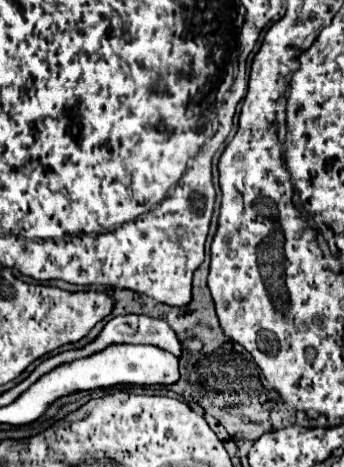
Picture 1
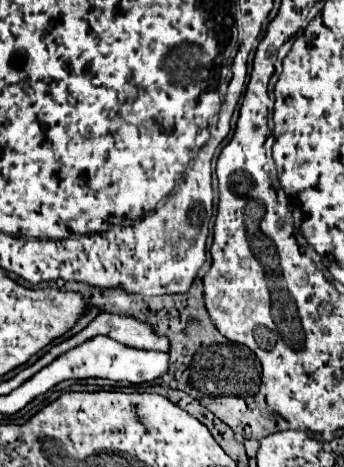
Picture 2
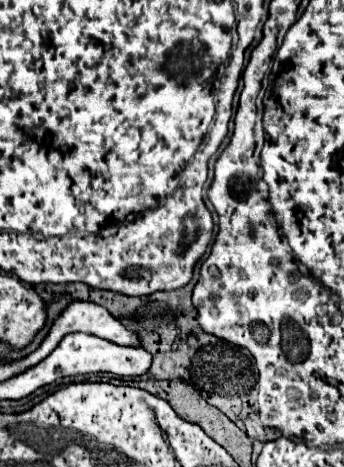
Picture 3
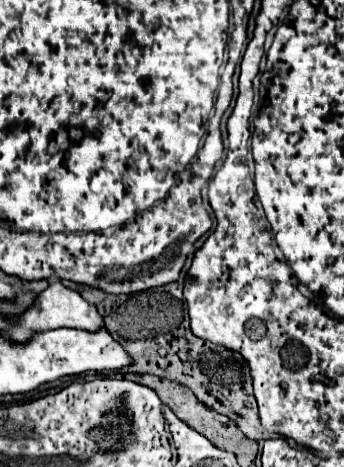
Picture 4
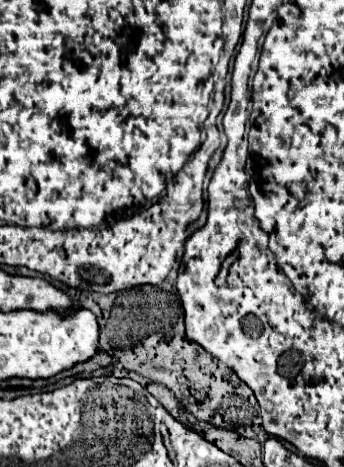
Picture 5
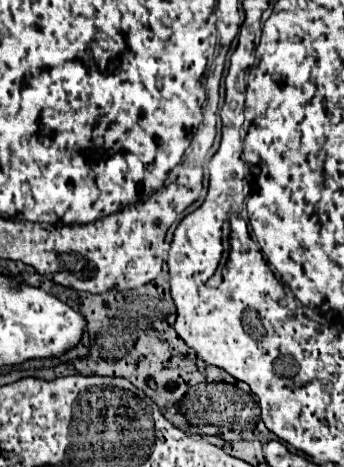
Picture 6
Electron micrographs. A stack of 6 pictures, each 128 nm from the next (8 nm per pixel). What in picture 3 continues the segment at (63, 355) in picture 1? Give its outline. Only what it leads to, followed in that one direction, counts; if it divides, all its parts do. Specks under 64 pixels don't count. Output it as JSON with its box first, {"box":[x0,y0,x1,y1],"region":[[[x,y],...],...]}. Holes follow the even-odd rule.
{"box":[38,300,140,348],"region":[[[72,300],[54,320],[38,348],[54,348],[62,340],[62,336],[70,332],[94,334],[98,338],[106,338],[122,346],[140,346],[138,336],[126,326],[122,326],[120,320],[114,318],[106,308],[86,300]]]}

